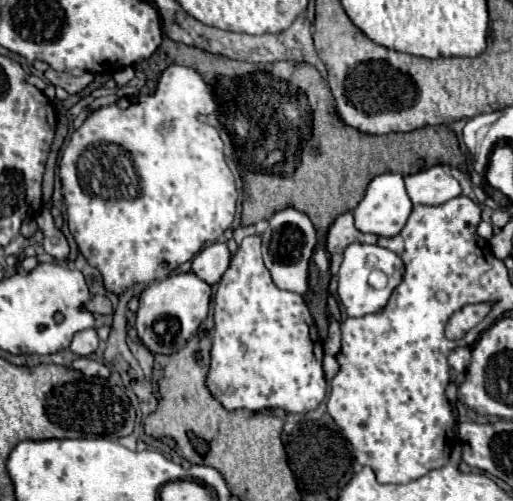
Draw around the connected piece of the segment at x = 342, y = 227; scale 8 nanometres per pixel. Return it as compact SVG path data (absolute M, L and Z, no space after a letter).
M346 212L342 216L338 216L326 236L326 250L330 254L330 272L336 274L342 262L342 252L348 244L352 242L366 242L366 244L376 244L378 236L374 234L364 234L360 230L356 230L354 226L354 218L352 212Z

